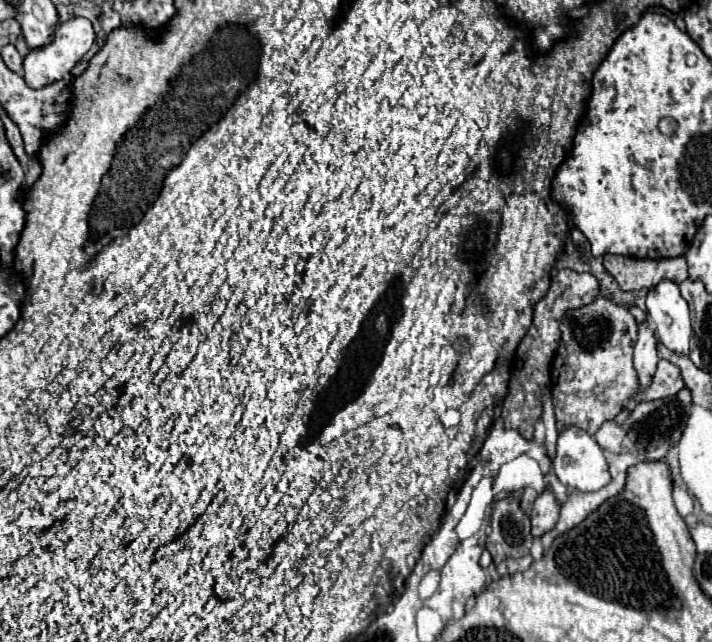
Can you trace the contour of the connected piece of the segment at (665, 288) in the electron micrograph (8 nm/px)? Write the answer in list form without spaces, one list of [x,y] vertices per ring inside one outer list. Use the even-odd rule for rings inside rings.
[[[664,279],[652,287],[646,297],[646,309],[650,321],[656,325],[658,339],[674,353],[688,353],[692,337],[690,311],[678,285]]]

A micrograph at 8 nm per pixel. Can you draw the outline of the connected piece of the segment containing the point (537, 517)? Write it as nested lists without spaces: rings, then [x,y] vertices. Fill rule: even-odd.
[[[550,487],[544,489],[542,495],[538,495],[534,509],[532,509],[532,525],[534,525],[534,537],[544,535],[546,531],[550,531],[560,515],[560,503],[556,501],[556,495],[552,493]]]

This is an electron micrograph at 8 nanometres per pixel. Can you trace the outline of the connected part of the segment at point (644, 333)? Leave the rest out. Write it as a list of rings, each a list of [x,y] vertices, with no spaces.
[[[646,323],[642,325],[642,331],[638,333],[638,341],[634,345],[634,369],[638,373],[638,385],[642,391],[650,387],[652,377],[656,373],[656,365],[658,365],[656,333],[654,325]]]

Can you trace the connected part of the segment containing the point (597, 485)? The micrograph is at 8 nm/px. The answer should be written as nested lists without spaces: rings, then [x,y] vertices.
[[[568,425],[558,433],[558,443],[556,443],[556,457],[552,461],[552,467],[560,479],[560,483],[576,487],[580,491],[598,491],[602,489],[608,481],[608,467],[606,467],[606,457],[600,445],[596,443],[594,437],[590,437],[584,429],[576,425]]]

